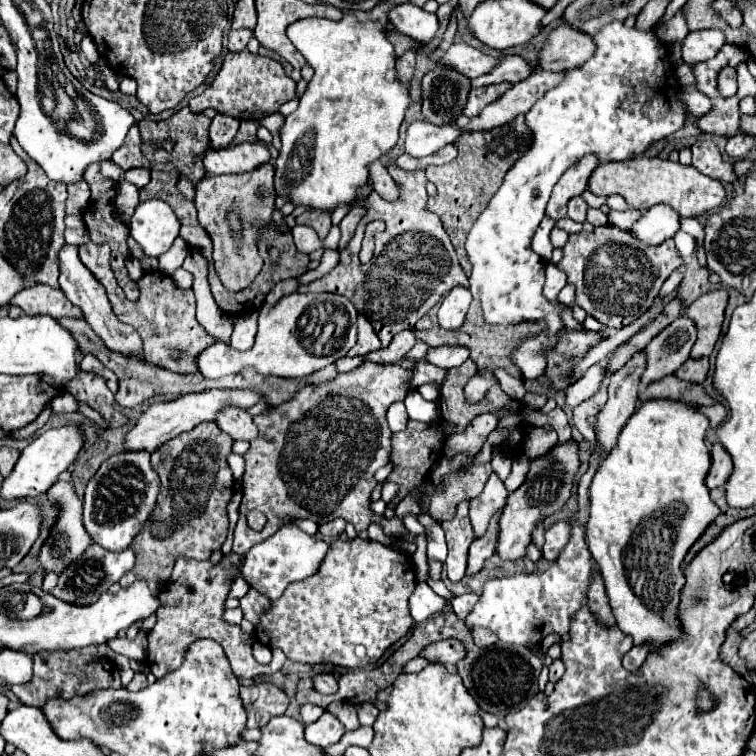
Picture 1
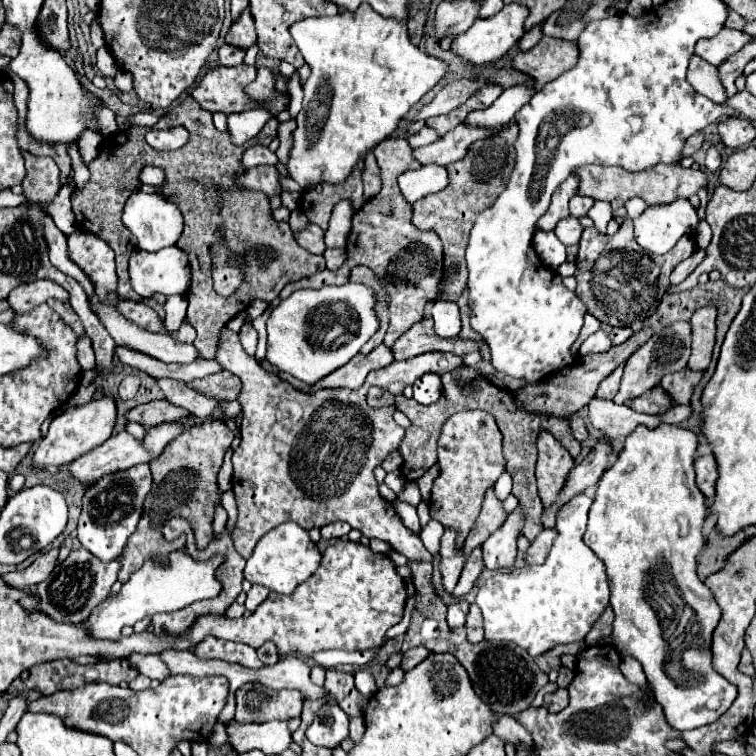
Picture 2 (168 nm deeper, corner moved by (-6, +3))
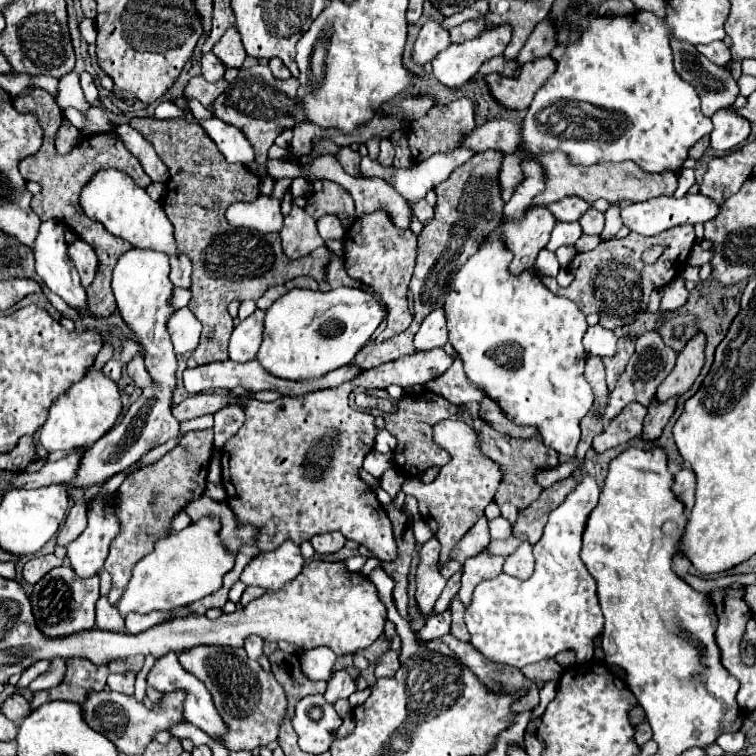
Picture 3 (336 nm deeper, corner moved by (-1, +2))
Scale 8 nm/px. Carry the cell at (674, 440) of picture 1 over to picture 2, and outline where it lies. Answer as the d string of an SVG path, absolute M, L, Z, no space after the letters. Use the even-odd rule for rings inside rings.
M660 423L654 429L638 425L626 437L616 463L604 471L598 481L584 535L584 543L606 565L612 591L610 605L616 613L612 643L620 655L632 655L642 663L656 701L664 707L668 723L678 731L714 723L736 699L736 687L712 669L710 637L720 621L720 607L716 605L710 589L696 575L696 557L706 547L702 527L708 515L706 499L700 489L696 489L696 449L698 437L690 429L670 423ZM680 515L690 521L690 531L684 537L680 535L678 525Z

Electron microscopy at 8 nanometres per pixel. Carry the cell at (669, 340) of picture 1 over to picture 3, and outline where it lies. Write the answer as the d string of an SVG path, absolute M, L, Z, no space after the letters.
M655 330L645 332L643 336L639 336L635 340L635 354L629 358L629 364L627 364L625 372L619 376L619 380L615 384L615 390L609 394L609 404L607 404L605 414L603 414L605 420L613 420L631 402L639 402L643 406L649 406L651 400L655 398L657 386L669 376L669 370L673 370L675 358L677 358L677 354L669 346L663 344L661 336Z

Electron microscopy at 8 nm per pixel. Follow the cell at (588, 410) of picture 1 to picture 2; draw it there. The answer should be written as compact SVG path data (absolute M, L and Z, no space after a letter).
M620 365L616 371L612 371L598 387L598 397L600 399L614 399L614 395L618 393L618 387L620 387L620 379L622 379L622 369L624 365Z

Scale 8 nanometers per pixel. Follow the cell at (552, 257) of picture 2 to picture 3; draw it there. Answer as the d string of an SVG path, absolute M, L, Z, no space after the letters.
M541 250L539 256L537 256L537 262L535 262L535 272L545 274L545 276L557 276L559 262L557 262L555 254L547 252L547 250Z

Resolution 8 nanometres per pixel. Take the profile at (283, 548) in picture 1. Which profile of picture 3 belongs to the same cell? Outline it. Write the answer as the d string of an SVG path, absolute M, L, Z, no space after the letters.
M285 542L277 550L263 552L253 558L245 566L241 582L245 582L247 586L261 586L265 590L279 590L301 572L303 564L305 560L299 552L299 546Z

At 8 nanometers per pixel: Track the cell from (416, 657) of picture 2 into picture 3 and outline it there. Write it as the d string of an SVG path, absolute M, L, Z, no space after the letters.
M387 650L375 664L375 676L377 678L383 678L383 676L391 678L397 672L397 668L399 668L399 654L393 650Z

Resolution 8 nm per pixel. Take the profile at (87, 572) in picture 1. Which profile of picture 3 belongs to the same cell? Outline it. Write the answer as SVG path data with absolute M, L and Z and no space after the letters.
M59 566L47 572L33 588L31 608L39 630L49 638L63 638L95 626L95 602L99 598L99 578L79 578L69 566Z

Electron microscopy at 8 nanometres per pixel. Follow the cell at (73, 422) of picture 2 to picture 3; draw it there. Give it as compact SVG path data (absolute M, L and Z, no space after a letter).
M91 370L75 382L69 390L65 390L49 410L49 418L41 428L41 444L47 452L55 450L75 450L81 446L89 446L97 442L105 432L109 432L121 414L121 396L117 384L107 378L101 370Z

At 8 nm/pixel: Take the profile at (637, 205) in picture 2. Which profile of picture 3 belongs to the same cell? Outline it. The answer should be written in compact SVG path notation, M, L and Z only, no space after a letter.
M685 194L683 198L673 198L673 196L659 196L653 200L645 200L645 202L635 202L629 204L625 208L621 208L621 220L623 226L627 226L631 232L637 232L641 236L657 236L673 226L681 226L681 224L691 224L695 226L697 222L705 224L707 220L715 218L719 214L719 204L703 194Z

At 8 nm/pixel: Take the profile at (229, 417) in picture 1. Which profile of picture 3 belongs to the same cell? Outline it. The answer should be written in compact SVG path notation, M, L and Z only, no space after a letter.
M133 358L131 362L127 362L127 374L131 376L131 380L143 388L143 386L149 386L151 384L151 378L143 366L143 358Z

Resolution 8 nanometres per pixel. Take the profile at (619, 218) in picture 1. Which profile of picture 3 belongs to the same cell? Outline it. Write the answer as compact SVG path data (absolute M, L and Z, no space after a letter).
M589 208L581 218L579 224L583 228L583 234L601 234L603 226L605 226L605 216L601 212L597 212L595 208Z

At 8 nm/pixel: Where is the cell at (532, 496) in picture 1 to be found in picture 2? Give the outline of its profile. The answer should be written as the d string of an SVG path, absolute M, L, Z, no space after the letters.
M518 505L512 513L508 513L504 525L496 529L482 545L486 569L506 569L514 565L516 551L518 551L516 541L518 535L522 533L522 527L524 527L524 513L522 507Z

